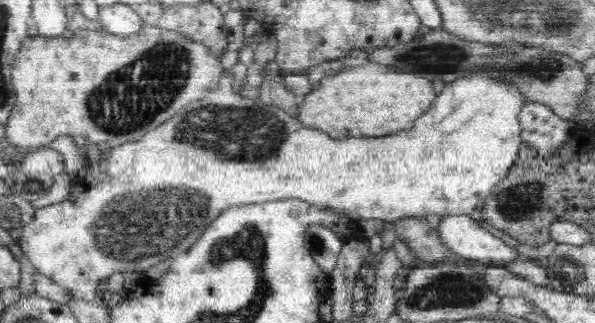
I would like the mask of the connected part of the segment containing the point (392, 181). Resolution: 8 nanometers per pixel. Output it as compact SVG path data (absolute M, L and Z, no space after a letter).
M225 71L221 75L218 87L215 90L209 92L201 100L194 100L189 103L181 112L177 112L177 116L171 117L173 120L169 120L169 124L163 124L161 128L155 128L153 132L147 132L136 143L126 143L121 145L121 148L111 147L108 155L101 155L99 163L88 166L83 179L73 179L71 192L67 200L36 209L35 219L30 224L23 226L20 248L22 254L29 259L39 273L53 280L69 292L71 296L92 301L97 296L99 283L108 280L112 274L137 272L143 275L151 266L188 251L200 238L201 233L205 232L205 227L213 223L224 211L228 211L230 207L277 200L283 201L287 198L303 200L315 210L333 211L339 218L348 218L354 222L358 220L382 220L385 223L405 216L471 216L477 208L477 204L490 196L493 187L501 183L505 176L508 176L522 146L521 125L518 118L519 111L526 100L509 83L490 78L490 75L487 74L471 74L463 79L453 80L452 83L446 83L443 90L436 95L432 106L415 121L411 130L397 132L392 136L377 139L348 137L342 140L333 140L320 130L303 126L298 122L296 116L291 116L278 106L261 103L257 99L250 99L240 93L235 93L232 81L232 74Z

